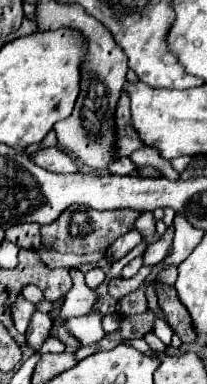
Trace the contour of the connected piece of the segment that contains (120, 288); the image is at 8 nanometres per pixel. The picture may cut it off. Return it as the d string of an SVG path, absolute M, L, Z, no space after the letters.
M155 265L142 266L139 272L129 279L113 279L111 285L109 285L109 293L111 293L111 297L121 299L121 297L125 297L125 295L129 295L129 293L138 289L149 273L151 273L153 267L155 267Z

